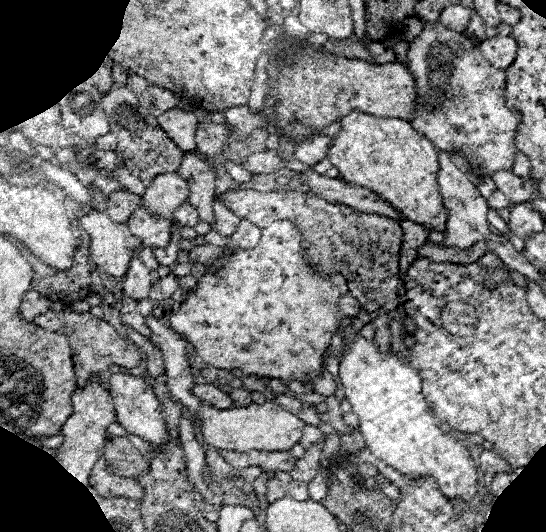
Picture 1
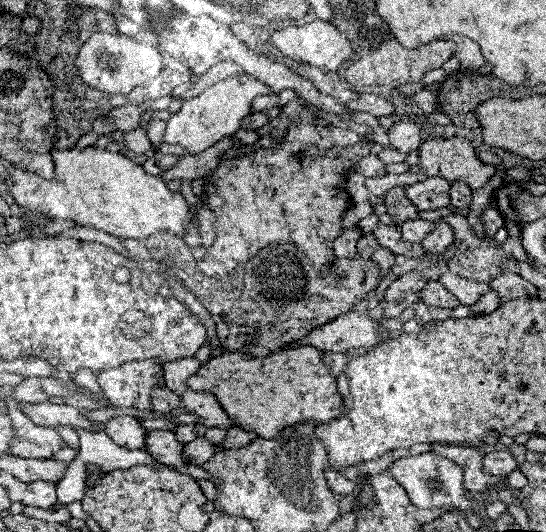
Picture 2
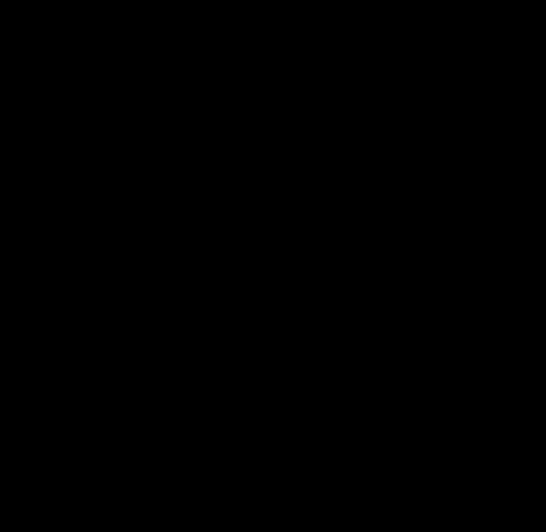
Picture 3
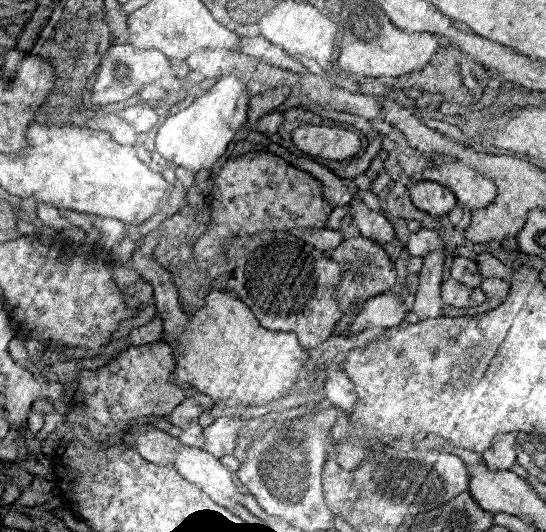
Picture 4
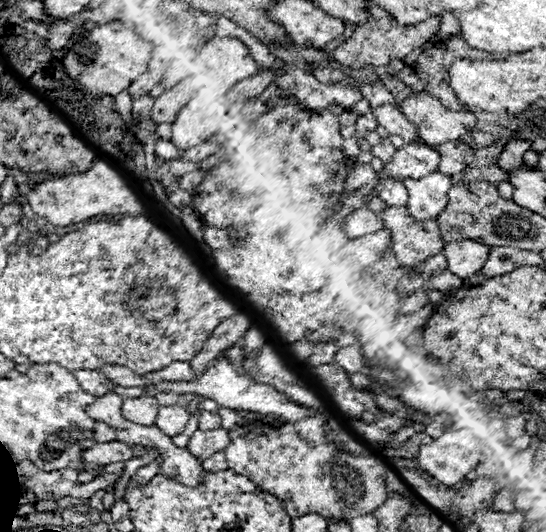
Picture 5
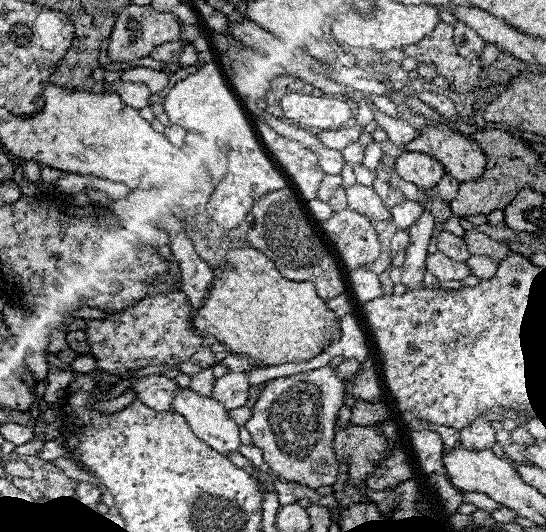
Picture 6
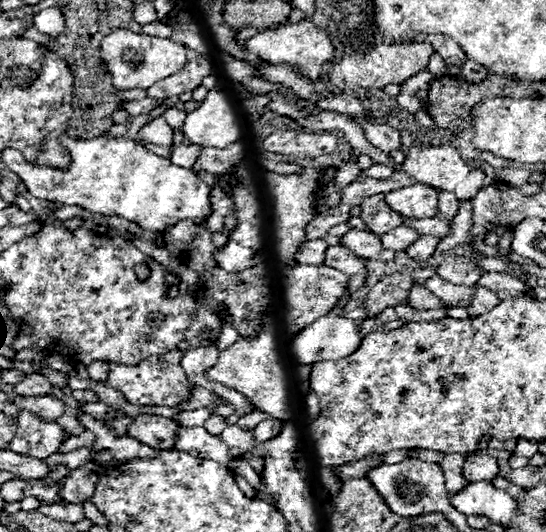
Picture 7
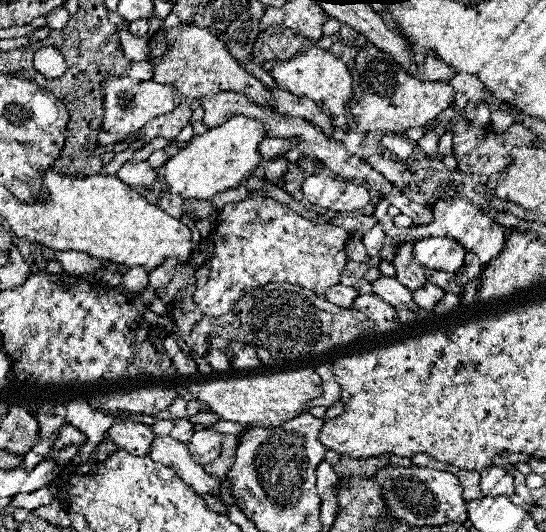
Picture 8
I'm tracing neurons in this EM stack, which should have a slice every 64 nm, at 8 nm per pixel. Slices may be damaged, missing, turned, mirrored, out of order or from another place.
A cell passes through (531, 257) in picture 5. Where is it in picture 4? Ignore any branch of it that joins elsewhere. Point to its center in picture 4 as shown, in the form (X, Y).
(490, 266)

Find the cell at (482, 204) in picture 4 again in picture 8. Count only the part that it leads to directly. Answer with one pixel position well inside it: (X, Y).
(458, 218)

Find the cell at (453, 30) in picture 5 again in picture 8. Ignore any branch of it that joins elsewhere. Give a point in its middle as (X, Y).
(474, 91)

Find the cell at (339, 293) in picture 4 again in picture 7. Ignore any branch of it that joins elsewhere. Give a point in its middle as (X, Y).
(339, 257)

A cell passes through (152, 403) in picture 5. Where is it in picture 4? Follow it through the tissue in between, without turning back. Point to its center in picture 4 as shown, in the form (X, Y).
(157, 446)

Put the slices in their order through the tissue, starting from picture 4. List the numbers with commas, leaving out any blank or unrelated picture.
4, 6, 8, 7, 2, 1, 5

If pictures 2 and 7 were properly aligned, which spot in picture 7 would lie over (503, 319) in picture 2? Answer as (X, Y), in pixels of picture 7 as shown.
(495, 321)

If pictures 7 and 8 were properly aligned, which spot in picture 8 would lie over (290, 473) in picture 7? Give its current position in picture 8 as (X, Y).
(253, 482)

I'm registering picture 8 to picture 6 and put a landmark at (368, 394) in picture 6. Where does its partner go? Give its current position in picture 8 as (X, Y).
(348, 443)

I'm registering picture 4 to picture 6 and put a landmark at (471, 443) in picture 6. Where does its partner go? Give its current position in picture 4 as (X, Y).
(495, 466)

